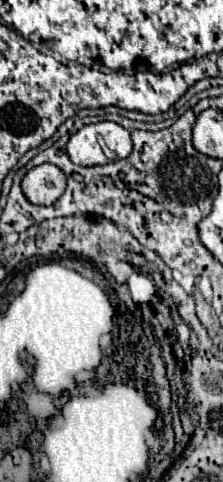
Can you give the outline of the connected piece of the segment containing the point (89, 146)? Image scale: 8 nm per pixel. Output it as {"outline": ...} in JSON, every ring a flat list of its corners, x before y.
{"outline":[[114,121,90,123,70,135,68,155,76,165,104,165,132,151,130,131]]}

